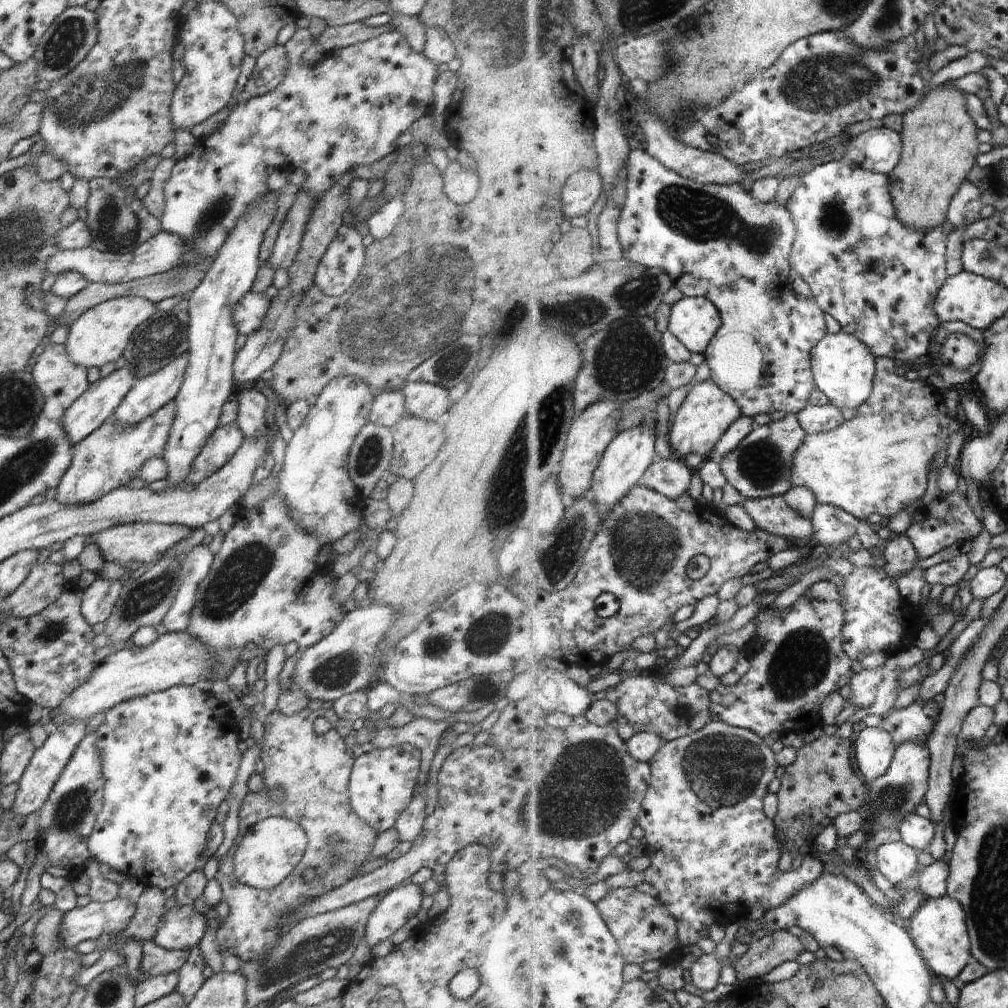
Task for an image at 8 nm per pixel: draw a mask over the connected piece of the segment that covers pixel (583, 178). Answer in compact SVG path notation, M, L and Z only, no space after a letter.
M578 171L570 177L563 192L564 210L570 223L581 221L594 210L604 194L602 178L599 171Z

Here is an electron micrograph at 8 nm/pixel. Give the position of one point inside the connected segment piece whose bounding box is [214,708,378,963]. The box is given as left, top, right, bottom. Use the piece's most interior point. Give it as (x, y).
(314, 769)

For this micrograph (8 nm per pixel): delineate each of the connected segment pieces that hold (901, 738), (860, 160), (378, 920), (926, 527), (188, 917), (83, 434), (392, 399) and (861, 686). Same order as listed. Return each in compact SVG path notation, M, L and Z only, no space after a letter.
M936 700L927 705L916 703L882 720L881 728L894 735L898 746L908 739L918 739L928 743L940 720L940 714L942 708Z
M886 126L860 133L849 142L848 157L865 169L889 175L903 155L903 134Z
M405 882L382 896L374 912L367 918L364 942L372 948L390 938L422 908L423 890L420 885Z
M956 491L946 498L953 510L950 520L928 519L925 523L910 526L905 533L913 540L920 558L930 558L952 544L978 538L984 528L988 528L988 523L983 521L982 524L982 520L976 516L964 494Z
M193 904L181 907L175 906L167 910L160 919L156 936L152 941L168 951L191 951L194 947L199 946L206 929L204 914L196 910Z
M128 366L122 369L115 370L104 378L99 378L97 381L90 383L86 392L74 402L70 408L66 409L62 417L62 424L69 436L69 441L72 446L85 439L91 432L94 432L106 420L113 418L115 410L120 406L122 399L130 392L136 380L135 372L131 371Z
M400 390L376 393L370 409L370 421L392 429L404 416L406 416L405 396Z
M885 664L880 665L877 669L862 671L850 684L851 695L848 703L858 709L872 706L878 696L880 685L886 678L886 672Z

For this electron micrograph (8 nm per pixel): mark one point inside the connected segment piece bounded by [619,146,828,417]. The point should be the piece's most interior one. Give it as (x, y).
(716, 241)

